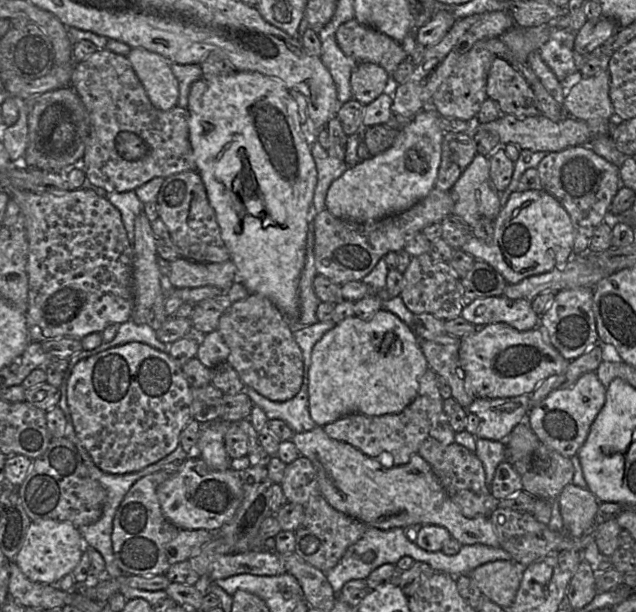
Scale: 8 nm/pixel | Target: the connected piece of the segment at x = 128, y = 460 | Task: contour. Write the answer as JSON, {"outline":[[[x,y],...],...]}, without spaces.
{"outline":[[[131,342],[102,351],[76,363],[67,383],[67,403],[72,417],[75,433],[93,463],[103,472],[109,474],[126,474],[138,472],[152,465],[173,452],[180,444],[180,434],[192,419],[191,387],[186,380],[182,367],[178,366],[167,351],[159,351],[147,344]]]}

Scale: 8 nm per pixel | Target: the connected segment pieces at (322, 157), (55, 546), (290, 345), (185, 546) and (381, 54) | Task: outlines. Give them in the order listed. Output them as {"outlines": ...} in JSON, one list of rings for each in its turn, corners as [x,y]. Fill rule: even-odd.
{"outlines":[[[[318,141],[311,144],[311,154],[317,170],[313,205],[315,212],[319,213],[326,209],[325,198],[331,184],[349,168],[349,165],[344,160],[330,156]]],[[[37,520],[30,524],[23,546],[12,561],[32,582],[56,584],[75,569],[84,549],[84,541],[79,530],[70,522]]],[[[250,294],[232,303],[220,317],[217,331],[229,349],[227,362],[245,386],[274,402],[285,402],[298,394],[303,381],[303,355],[290,325],[268,298]]],[[[183,462],[166,465],[163,469],[142,477],[129,489],[114,519],[112,547],[115,561],[122,573],[136,576],[165,575],[175,563],[186,561],[213,538],[213,532],[181,529],[162,513],[157,489],[161,483],[178,471]]],[[[354,18],[338,27],[336,42],[342,52],[356,64],[369,62],[381,66],[391,77],[398,65],[408,58],[402,44],[378,30],[362,25]]]]}

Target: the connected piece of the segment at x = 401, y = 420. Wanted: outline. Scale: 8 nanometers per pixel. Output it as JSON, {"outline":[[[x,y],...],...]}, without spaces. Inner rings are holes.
{"outline":[[[428,368],[420,378],[419,390],[414,400],[397,414],[367,416],[359,413],[345,415],[323,426],[328,437],[345,442],[359,449],[370,458],[378,458],[382,453],[393,457],[394,466],[404,465],[411,456],[418,453],[422,442],[429,437],[435,417],[443,411],[443,397],[440,393],[439,376]]]}

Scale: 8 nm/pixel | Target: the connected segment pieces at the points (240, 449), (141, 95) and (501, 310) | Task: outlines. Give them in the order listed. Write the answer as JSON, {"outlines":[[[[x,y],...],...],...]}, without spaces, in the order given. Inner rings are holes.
{"outlines":[[[[249,419],[231,423],[224,435],[224,446],[231,459],[247,456],[257,445],[258,433]]],[[[98,49],[85,60],[75,63],[70,87],[78,94],[90,117],[90,135],[80,162],[87,185],[102,193],[127,192],[156,177],[167,178],[185,171],[196,171],[187,108],[176,106],[162,111],[154,107],[127,57]]],[[[506,296],[479,298],[465,305],[461,316],[476,327],[494,323],[506,323],[518,331],[528,331],[539,325],[540,316],[532,308],[531,301],[526,299],[510,299]]]]}

